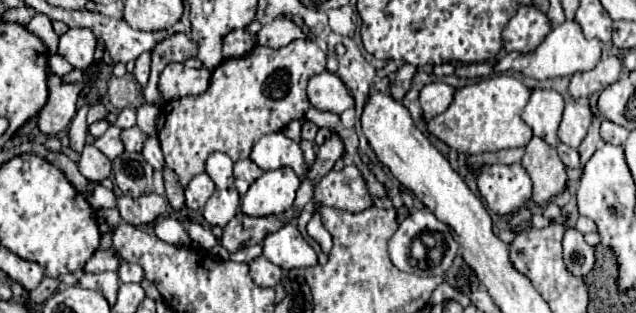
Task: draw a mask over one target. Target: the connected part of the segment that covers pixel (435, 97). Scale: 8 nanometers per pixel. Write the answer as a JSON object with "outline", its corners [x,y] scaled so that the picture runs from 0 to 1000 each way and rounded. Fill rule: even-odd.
{"outline":[[[695,262],[670,268],[660,288],[660,339],[664,339],[664,358],[667,358],[667,383],[673,390],[682,371],[695,364],[708,339],[711,307],[714,307],[714,281],[704,275],[704,268],[695,268]]]}

